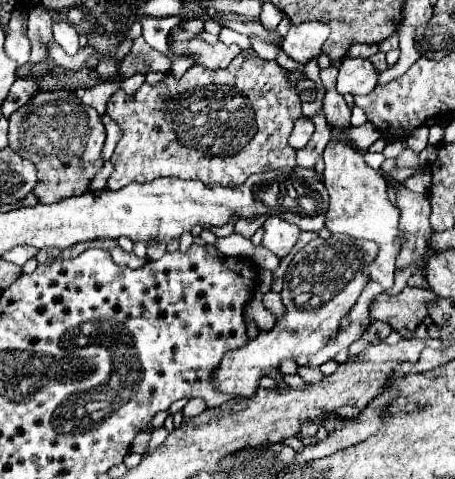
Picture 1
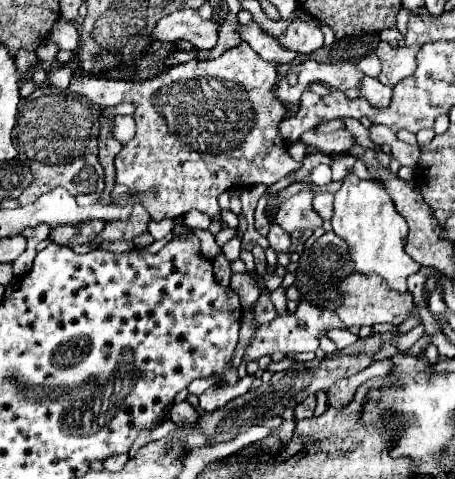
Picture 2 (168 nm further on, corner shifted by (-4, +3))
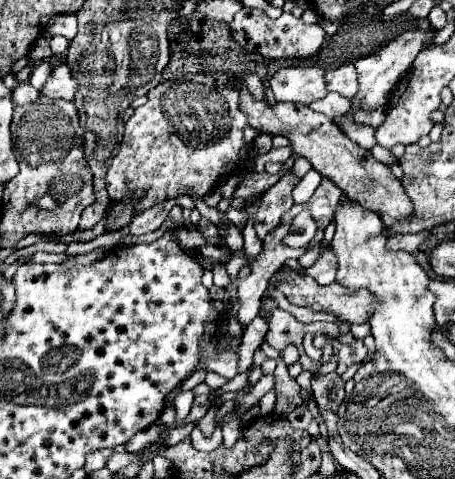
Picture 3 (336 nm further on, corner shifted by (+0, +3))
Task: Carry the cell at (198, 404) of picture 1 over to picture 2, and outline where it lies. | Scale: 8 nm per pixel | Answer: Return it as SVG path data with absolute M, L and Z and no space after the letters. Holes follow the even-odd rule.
M245 376L243 380L239 380L239 384L233 384L233 386L227 386L227 384L215 384L211 388L207 388L201 396L199 396L199 406L207 412L213 412L215 408L221 408L225 406L229 400L245 394L251 384L253 384L255 376Z

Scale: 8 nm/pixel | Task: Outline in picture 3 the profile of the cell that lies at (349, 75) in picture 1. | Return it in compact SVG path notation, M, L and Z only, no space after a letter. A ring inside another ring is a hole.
M281 68L269 82L277 102L311 104L327 94L323 68Z

